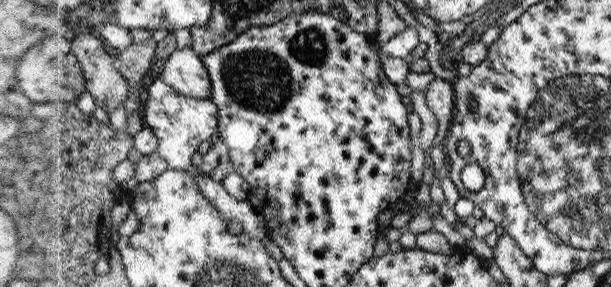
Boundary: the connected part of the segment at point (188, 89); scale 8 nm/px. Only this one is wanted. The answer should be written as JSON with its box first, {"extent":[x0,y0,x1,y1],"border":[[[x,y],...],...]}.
{"extent":[161,48,213,99],"border":[[[195,48],[176,50],[161,76],[183,95],[207,99],[213,93],[213,82],[204,57]]]}

